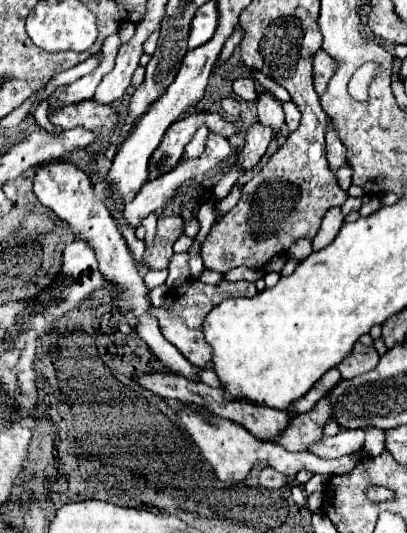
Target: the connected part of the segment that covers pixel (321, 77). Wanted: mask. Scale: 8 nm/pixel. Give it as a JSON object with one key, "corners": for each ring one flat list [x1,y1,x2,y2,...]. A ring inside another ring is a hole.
{"corners":[[319,50,313,58,313,80,315,80,315,92,319,96,325,92,325,86,329,84,331,76,333,76,333,58,329,58,323,50]]}

